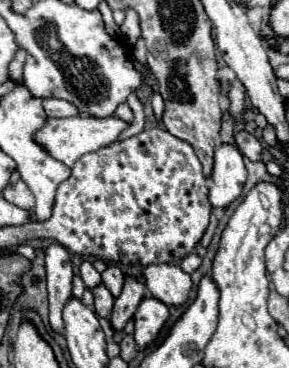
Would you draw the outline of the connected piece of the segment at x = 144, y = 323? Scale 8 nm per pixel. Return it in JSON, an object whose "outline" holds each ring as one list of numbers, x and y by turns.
{"outline":[[143,298,135,310,133,322,135,322,135,342,145,348,147,344,151,344,159,330,163,328,163,324,169,318,169,308,157,300,157,298]]}

